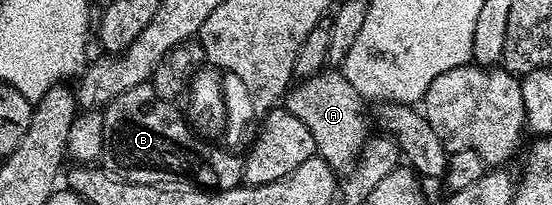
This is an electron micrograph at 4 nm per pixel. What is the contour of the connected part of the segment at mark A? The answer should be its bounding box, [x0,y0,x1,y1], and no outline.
[284,68,372,172]

